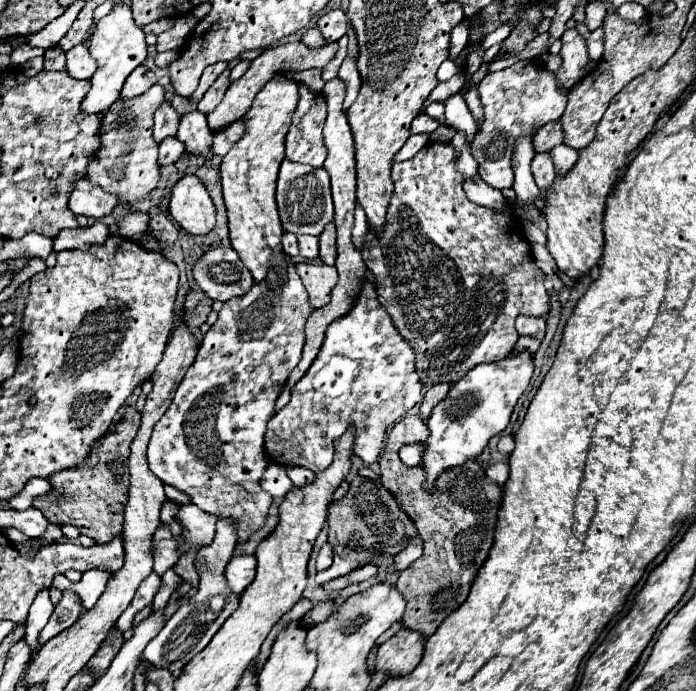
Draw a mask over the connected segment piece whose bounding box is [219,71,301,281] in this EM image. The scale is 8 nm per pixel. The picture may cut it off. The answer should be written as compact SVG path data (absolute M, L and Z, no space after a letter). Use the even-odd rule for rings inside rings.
M275 73L263 89L257 93L251 109L241 117L245 123L243 137L229 149L221 159L221 185L223 199L229 217L229 239L231 247L239 253L245 267L251 271L255 281L263 281L267 271L273 267L281 271L283 251L281 251L281 235L283 227L277 215L275 205L275 183L279 165L285 157L285 135L297 107L301 81L291 79L291 73Z

